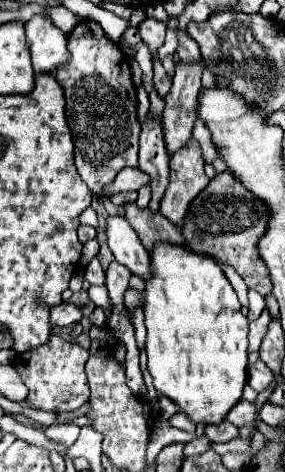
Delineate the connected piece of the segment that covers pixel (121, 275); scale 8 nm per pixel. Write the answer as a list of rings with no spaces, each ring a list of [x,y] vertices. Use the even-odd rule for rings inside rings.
[[[117,261],[111,263],[109,271],[107,271],[107,289],[109,289],[109,297],[113,301],[113,311],[125,311],[125,303],[123,303],[123,295],[125,289],[129,287],[129,269],[119,265]]]

